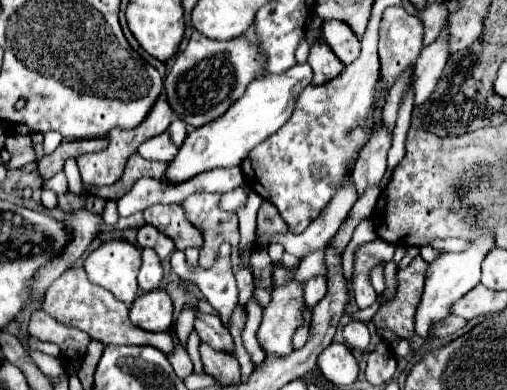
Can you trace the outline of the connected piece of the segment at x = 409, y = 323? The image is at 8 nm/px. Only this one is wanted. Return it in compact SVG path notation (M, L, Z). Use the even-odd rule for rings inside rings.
M419 256L407 268L399 270L397 296L379 308L379 312L373 316L373 324L393 330L399 338L415 336L415 308L423 296L425 270L427 262L423 262Z

